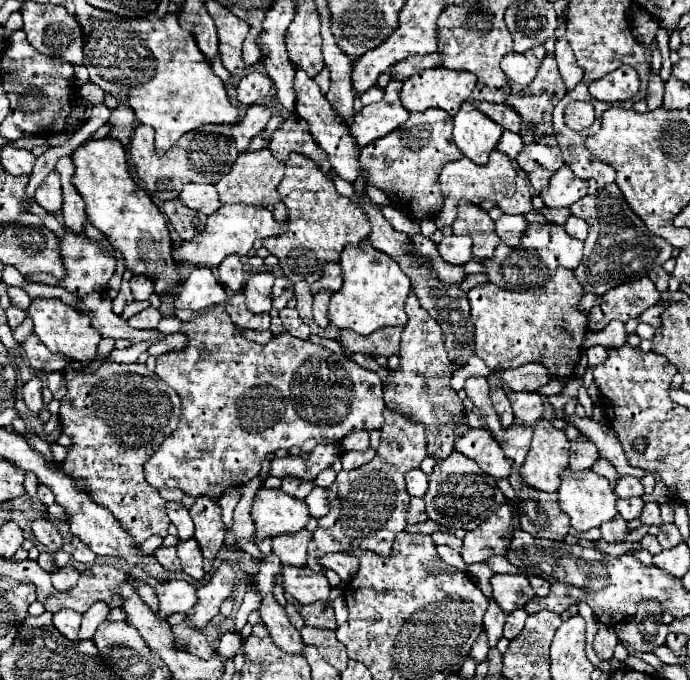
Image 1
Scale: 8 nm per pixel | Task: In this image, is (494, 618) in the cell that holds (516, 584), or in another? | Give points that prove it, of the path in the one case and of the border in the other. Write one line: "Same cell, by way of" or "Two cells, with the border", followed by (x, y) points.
Two cells, with the border (493, 597), (497, 600), (497, 603), (501, 606), (501, 609), (503, 609), (503, 611), (505, 611), (506, 614)

